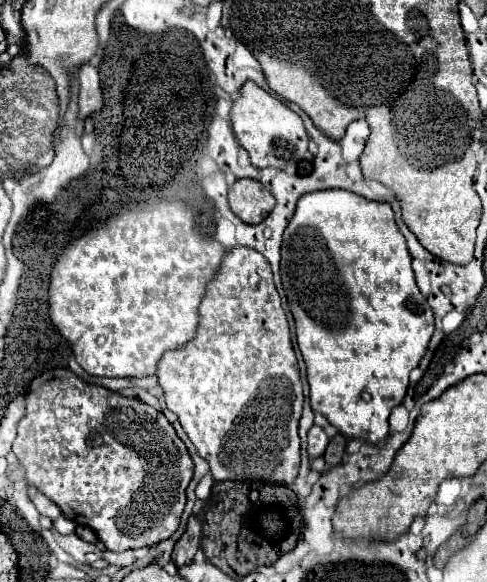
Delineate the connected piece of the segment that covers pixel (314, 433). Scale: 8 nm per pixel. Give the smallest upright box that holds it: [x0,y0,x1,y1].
[307,425,329,457]

